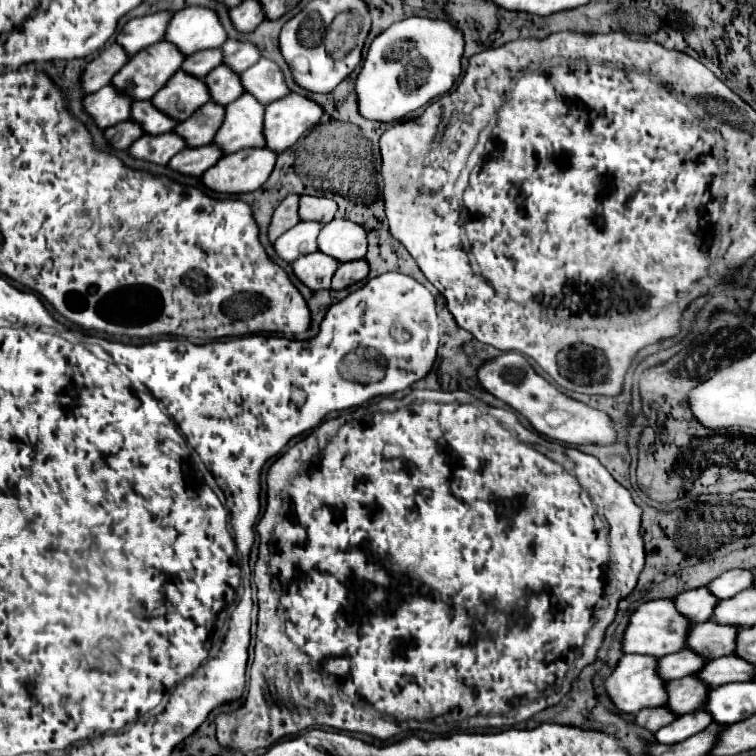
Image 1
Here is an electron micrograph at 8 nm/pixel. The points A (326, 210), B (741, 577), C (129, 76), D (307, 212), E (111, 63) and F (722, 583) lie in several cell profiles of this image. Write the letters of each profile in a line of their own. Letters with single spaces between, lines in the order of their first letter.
A D
B F
C
E

